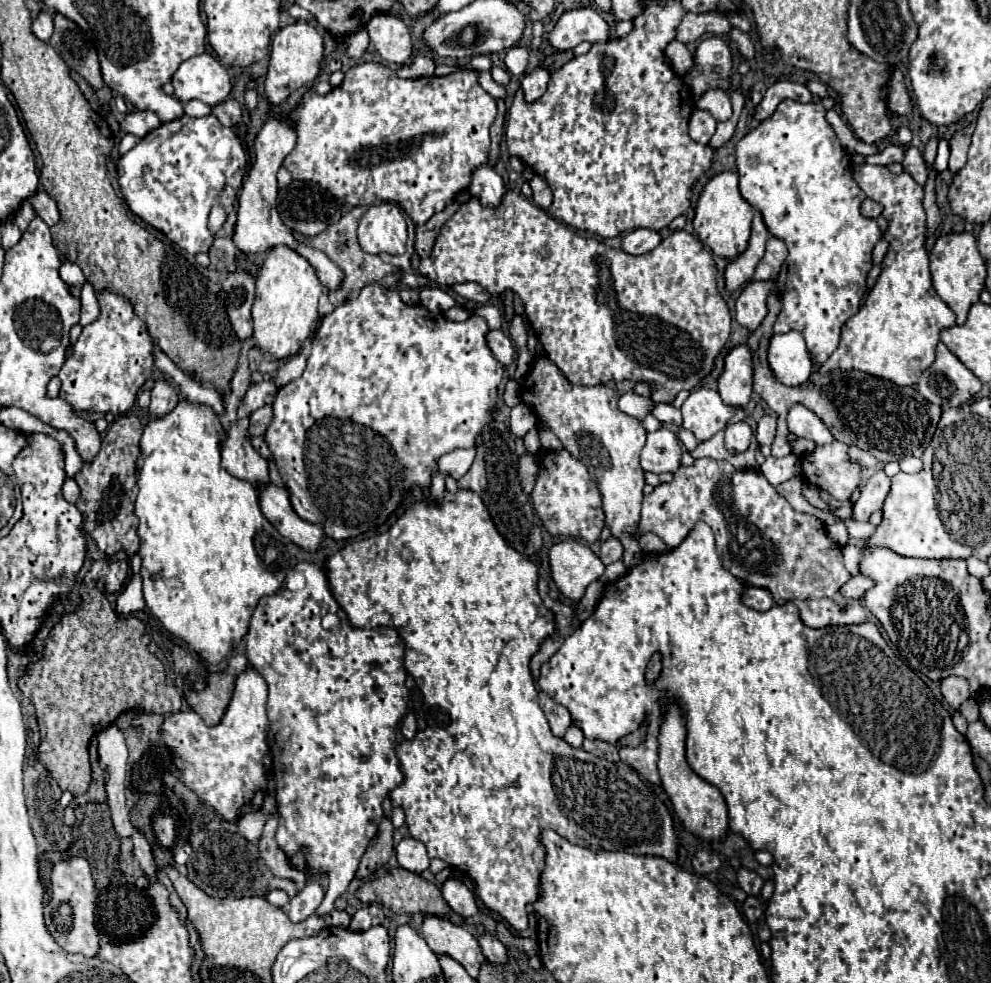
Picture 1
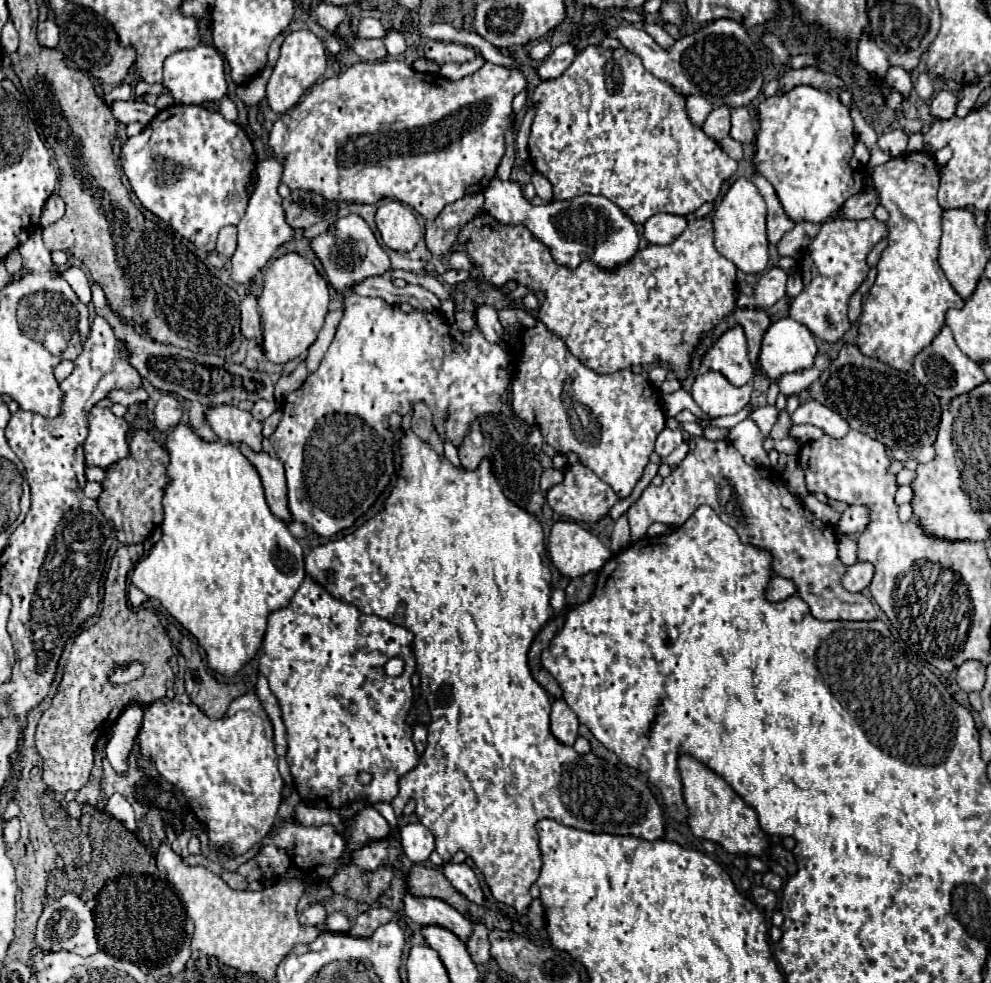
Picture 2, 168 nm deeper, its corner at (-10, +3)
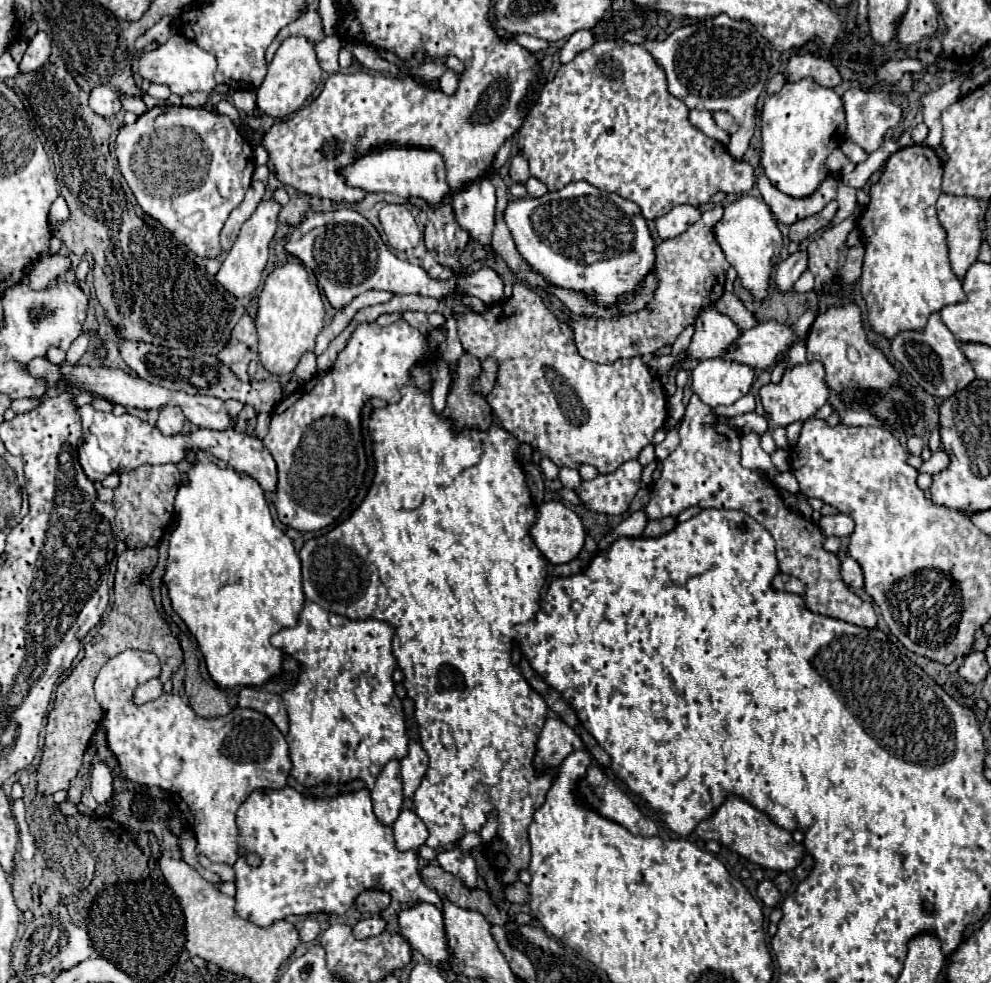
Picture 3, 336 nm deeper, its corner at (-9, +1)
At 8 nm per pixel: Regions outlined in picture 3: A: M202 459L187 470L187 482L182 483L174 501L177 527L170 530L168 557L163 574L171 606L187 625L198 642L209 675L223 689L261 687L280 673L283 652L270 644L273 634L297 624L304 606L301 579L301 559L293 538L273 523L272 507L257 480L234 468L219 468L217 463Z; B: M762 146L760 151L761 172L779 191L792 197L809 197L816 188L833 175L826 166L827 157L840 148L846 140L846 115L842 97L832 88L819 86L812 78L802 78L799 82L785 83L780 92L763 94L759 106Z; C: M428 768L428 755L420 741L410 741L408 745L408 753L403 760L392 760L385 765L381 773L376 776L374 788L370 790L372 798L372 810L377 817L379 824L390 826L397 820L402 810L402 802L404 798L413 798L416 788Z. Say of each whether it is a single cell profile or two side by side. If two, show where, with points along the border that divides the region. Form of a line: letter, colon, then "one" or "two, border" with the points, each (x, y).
A: one
B: one
C: two, border (400, 761), (399, 773), (402, 781), (402, 793), (405, 797)

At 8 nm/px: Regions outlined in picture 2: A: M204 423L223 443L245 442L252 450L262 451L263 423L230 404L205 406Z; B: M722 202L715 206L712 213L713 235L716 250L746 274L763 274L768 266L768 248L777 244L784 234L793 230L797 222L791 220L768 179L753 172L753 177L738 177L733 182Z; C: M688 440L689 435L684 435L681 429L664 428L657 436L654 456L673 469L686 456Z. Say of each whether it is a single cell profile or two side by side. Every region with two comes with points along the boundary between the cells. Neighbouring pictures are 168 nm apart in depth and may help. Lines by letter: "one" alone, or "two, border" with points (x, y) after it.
A: one
B: two, border (752, 178), (753, 184), (766, 205), (766, 237), (770, 243)
C: two, border (684, 435), (684, 440), (668, 455), (658, 458)

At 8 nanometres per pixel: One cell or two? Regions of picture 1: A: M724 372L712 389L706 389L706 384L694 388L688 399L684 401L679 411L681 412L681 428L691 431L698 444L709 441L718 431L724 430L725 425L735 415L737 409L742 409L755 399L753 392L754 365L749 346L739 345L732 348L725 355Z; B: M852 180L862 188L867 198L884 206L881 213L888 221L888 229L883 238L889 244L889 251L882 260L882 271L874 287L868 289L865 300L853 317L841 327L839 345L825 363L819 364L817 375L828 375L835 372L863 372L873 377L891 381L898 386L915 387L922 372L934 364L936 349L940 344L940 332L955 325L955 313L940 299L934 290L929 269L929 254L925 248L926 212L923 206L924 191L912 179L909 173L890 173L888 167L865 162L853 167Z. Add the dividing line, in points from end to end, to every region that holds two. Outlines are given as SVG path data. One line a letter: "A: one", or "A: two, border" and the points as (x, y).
A: two, border (715, 386), (721, 400), (736, 410)
B: one

